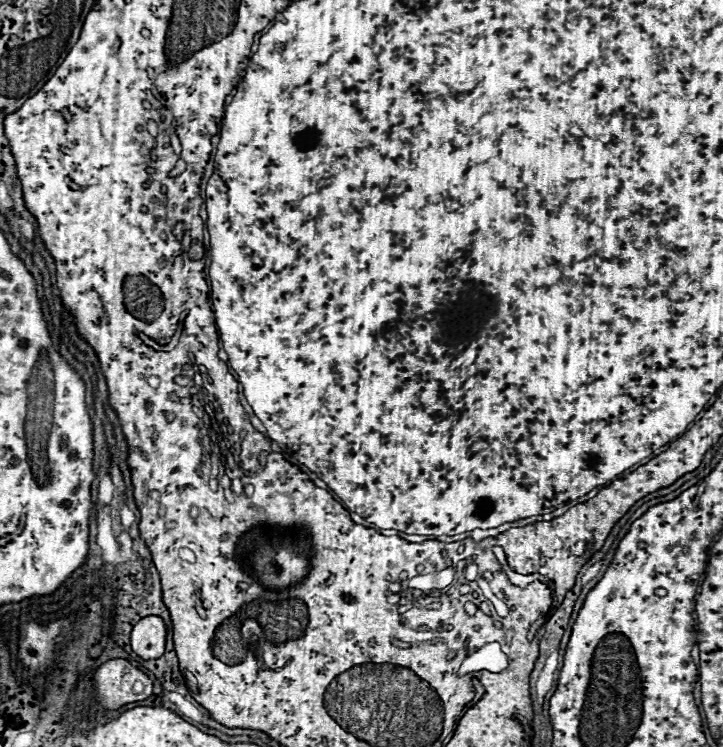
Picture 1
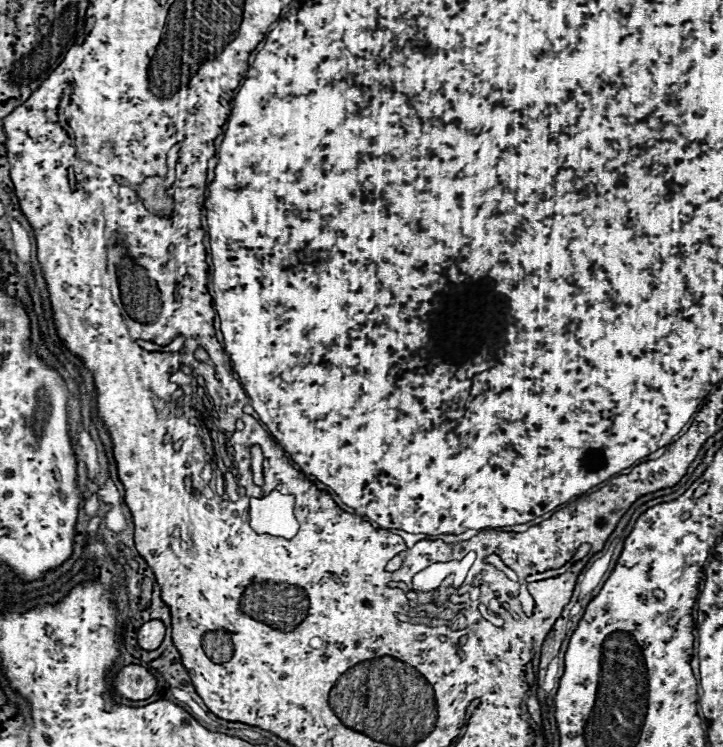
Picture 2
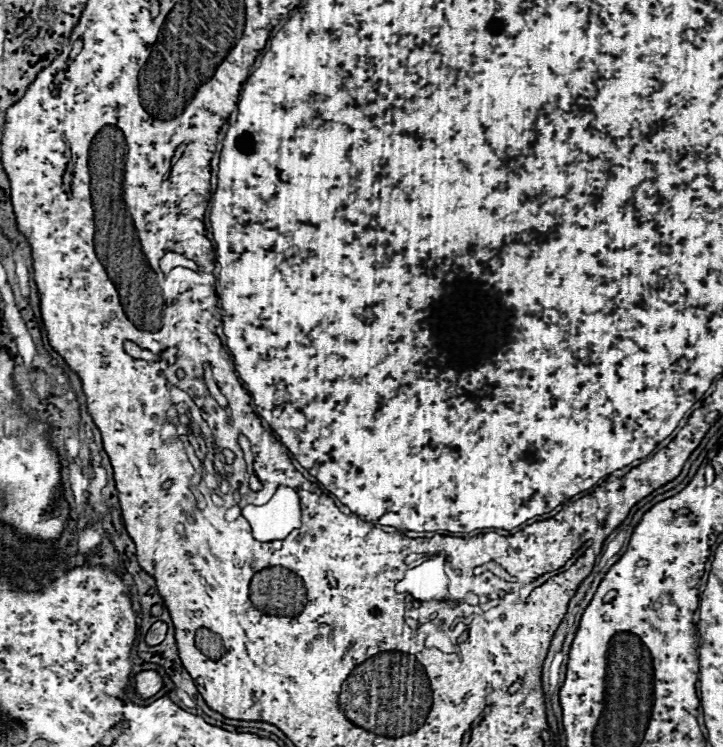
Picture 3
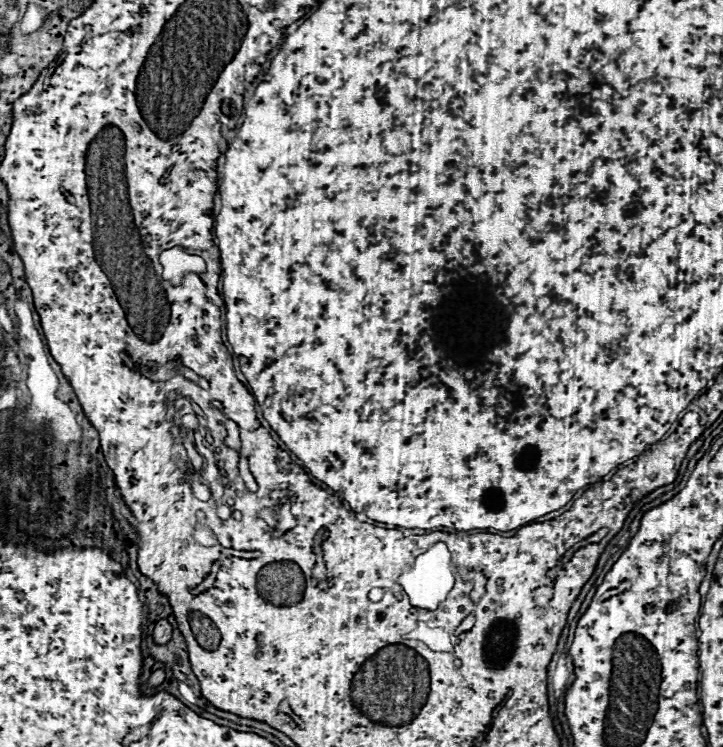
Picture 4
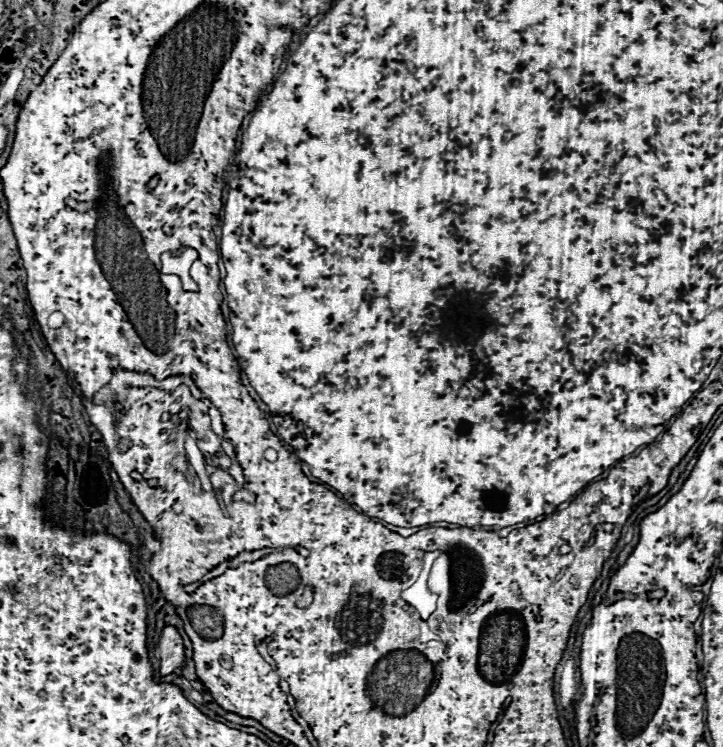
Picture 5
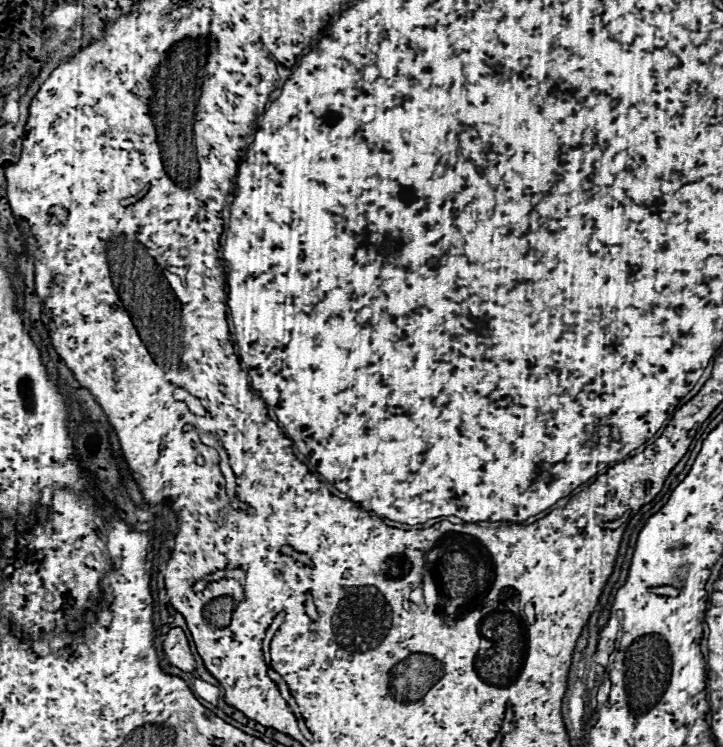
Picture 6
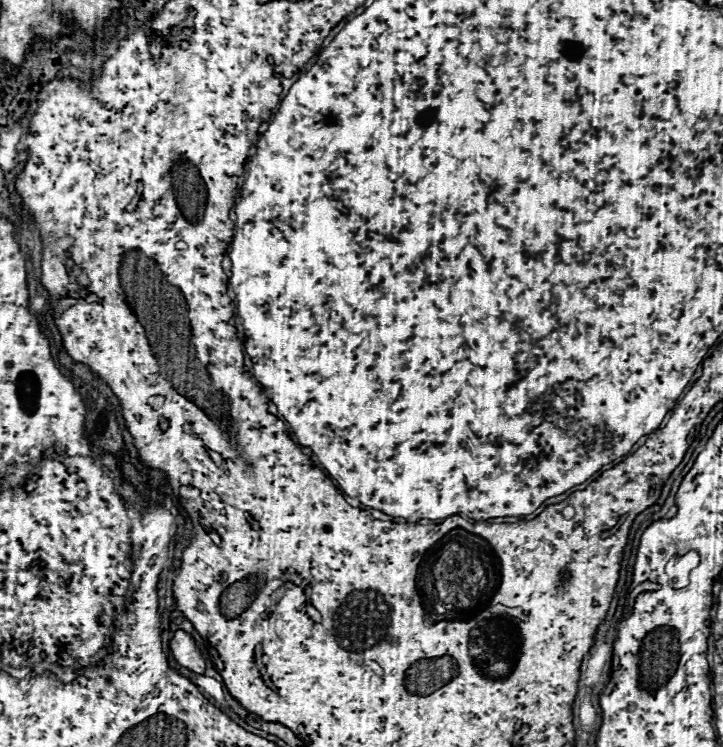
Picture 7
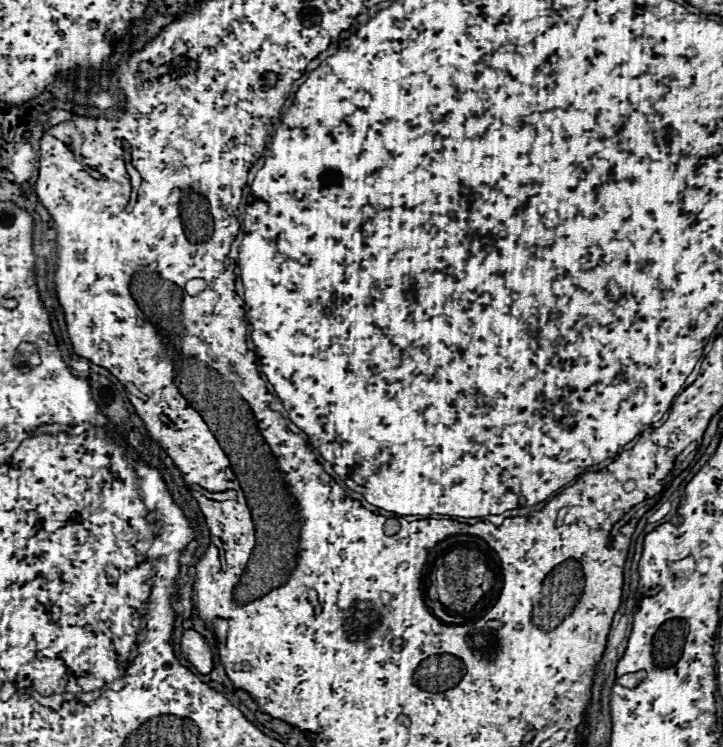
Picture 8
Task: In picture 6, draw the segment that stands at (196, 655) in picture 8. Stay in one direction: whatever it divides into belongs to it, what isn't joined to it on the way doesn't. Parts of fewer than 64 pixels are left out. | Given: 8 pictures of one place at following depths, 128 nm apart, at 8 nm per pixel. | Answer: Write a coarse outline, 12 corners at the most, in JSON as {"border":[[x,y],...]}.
{"border":[[172,628],[164,640],[168,662],[194,672],[196,660],[182,628]]}

